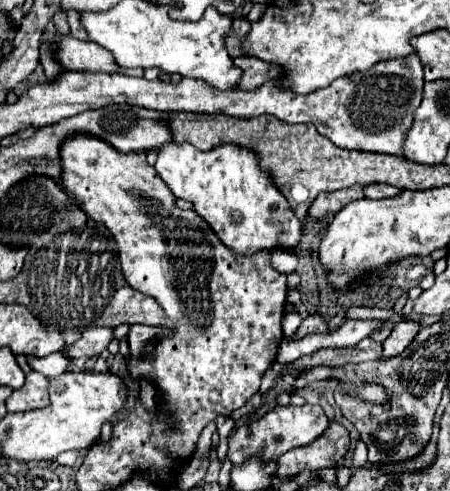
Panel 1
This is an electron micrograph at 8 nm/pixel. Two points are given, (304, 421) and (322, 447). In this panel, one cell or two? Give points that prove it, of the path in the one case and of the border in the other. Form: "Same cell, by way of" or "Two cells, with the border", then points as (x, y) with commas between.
Two cells, with the border (276, 461), (279, 456), (282, 456), (289, 450), (307, 446), (307, 444), (314, 442), (330, 426), (330, 421)

